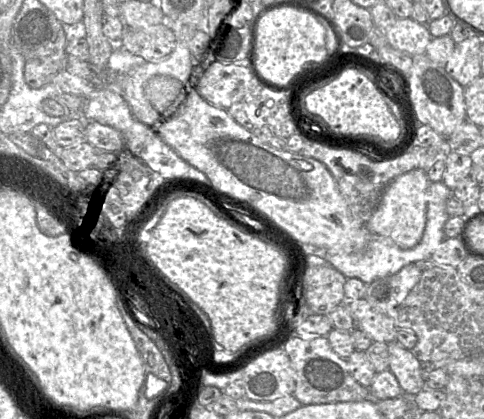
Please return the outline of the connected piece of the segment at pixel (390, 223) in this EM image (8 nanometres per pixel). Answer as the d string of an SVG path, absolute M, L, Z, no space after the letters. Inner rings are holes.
M413 169L390 182L376 208L366 220L370 237L389 237L402 249L416 246L423 236L426 224L426 189L429 184L426 170L423 169Z

